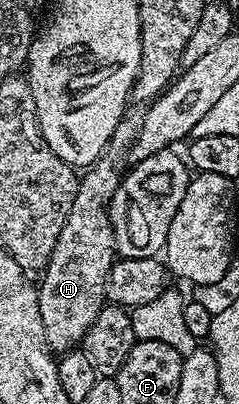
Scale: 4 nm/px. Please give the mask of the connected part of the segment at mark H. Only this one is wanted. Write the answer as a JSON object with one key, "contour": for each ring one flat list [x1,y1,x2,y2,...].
{"contour":[[127,112,115,126,103,154,82,173,75,201,56,240,55,252,42,273,43,280,38,285,39,310,44,335,55,352,67,352,76,347,106,303,106,281,117,258,108,204,121,179,120,172,115,169,137,139,139,126,140,117]]}

